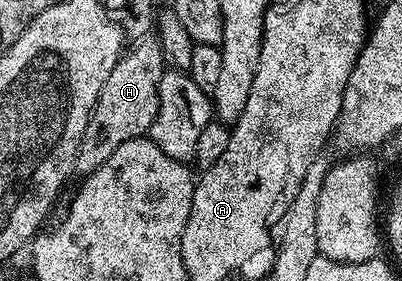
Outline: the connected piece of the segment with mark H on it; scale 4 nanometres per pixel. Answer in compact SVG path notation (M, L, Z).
M158 36L140 37L135 45L120 56L113 67L109 79L101 87L101 95L97 95L97 103L89 115L89 123L85 127L85 135L81 135L81 147L77 151L74 172L86 175L97 171L101 163L121 147L121 143L129 143L135 137L146 137L151 132L151 124L157 119L159 106L159 84L165 72L163 48Z

